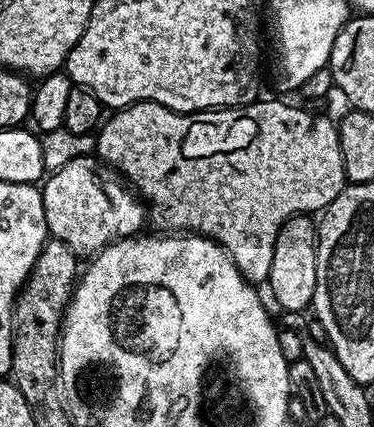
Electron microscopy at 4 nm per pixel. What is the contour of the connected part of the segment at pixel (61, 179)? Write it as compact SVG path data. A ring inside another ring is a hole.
M88 155L77 159L69 159L69 163L65 163L65 167L54 170L42 182L41 192L48 234L54 240L65 243L65 247L69 247L75 253L76 258L90 258L92 255L100 253L105 246L112 245L115 241L125 237L136 236L143 229L141 227L143 217L145 221L144 202L132 192L128 182L124 180L119 170L108 165L98 156Z

